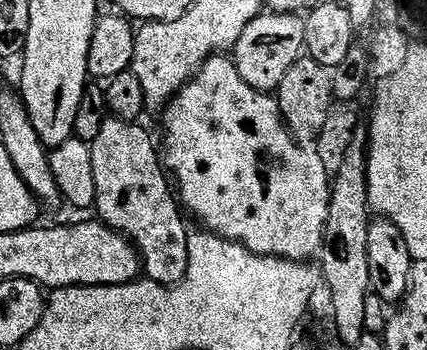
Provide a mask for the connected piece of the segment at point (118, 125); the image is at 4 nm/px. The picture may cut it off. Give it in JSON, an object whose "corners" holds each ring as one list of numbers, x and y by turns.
{"corners":[[106,117,102,124,98,138,91,145,94,168,94,182,97,185,97,196,94,205,99,221,111,230,119,230,121,234,132,239,140,251,142,270,151,281,159,286,177,286,184,281,188,265,190,264,190,252,188,244,188,226,184,223,185,211,174,193,173,183,166,173,166,167,162,161,161,151,152,143,152,138,136,122,124,122,121,118]]}

